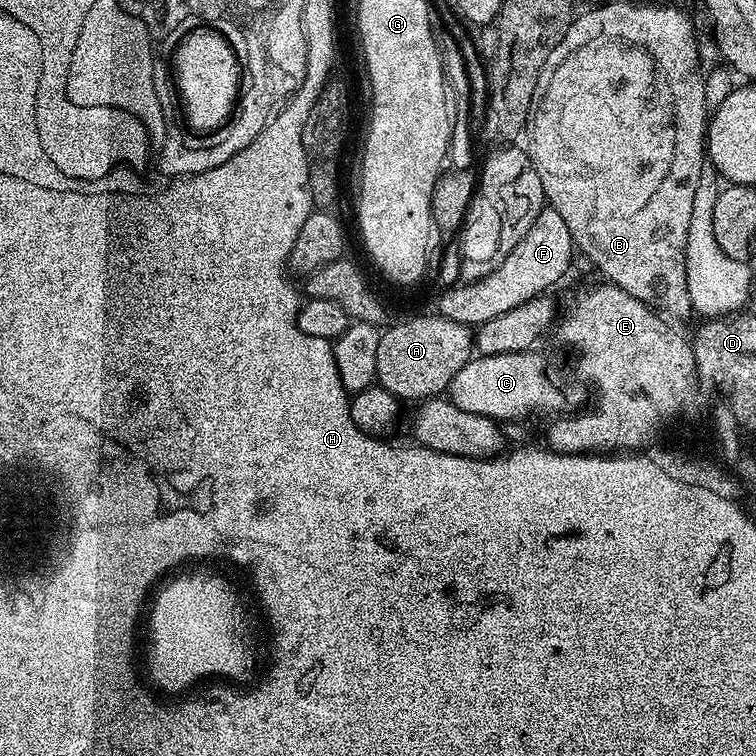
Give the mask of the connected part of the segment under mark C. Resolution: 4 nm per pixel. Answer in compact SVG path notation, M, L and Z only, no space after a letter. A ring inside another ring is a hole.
M539 351L515 352L514 354L494 354L493 356L477 355L466 362L458 374L450 382L447 395L453 404L470 414L489 416L491 420L505 422L504 420L524 420L535 412L556 412L564 404L564 396L556 389L554 381L548 377L548 364L539 356Z

